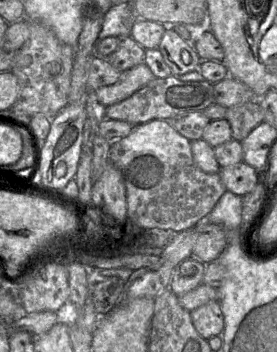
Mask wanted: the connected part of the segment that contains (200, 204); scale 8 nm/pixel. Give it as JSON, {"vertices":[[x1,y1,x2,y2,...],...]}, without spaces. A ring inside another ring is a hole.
{"vertices":[[151,120,135,125,132,132,111,142,109,162,122,174,126,188,127,223,129,228,162,229,181,232,206,220,226,188,218,173,205,173,194,162,191,141,179,134,166,120]]}

